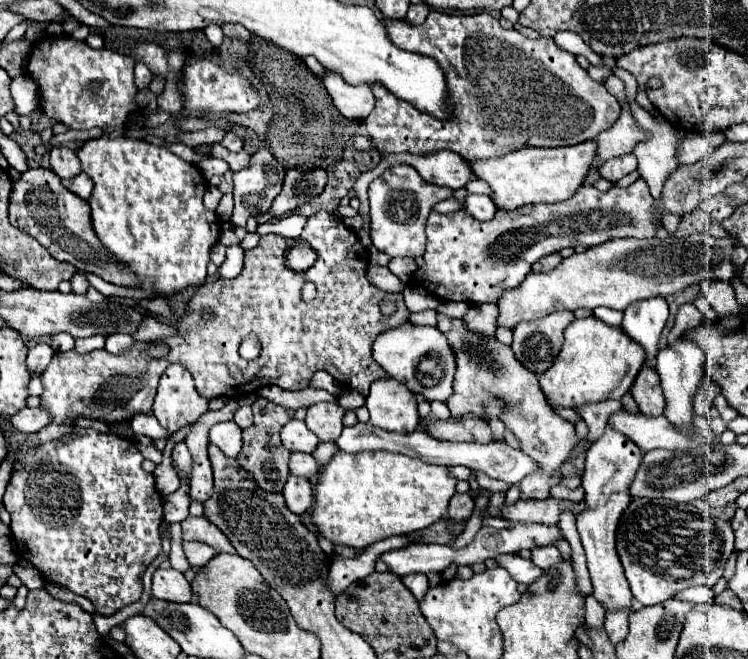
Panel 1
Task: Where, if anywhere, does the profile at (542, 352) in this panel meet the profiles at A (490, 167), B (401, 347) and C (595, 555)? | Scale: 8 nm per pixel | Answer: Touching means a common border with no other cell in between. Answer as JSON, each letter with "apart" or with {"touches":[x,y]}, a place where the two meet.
{"A":"apart","B":"apart","C":"apart"}

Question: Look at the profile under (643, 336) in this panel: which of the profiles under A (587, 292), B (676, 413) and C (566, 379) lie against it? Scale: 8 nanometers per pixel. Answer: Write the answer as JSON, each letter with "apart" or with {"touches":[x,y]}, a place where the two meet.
{"A":{"touches":[644,299]},"B":{"touches":[655,359]},"C":{"touches":[636,342]}}

